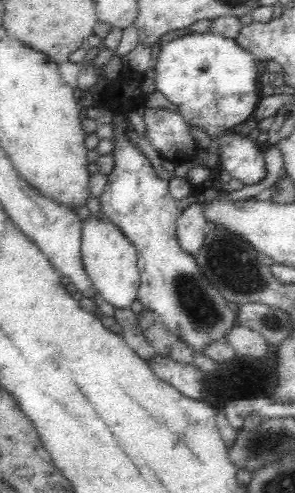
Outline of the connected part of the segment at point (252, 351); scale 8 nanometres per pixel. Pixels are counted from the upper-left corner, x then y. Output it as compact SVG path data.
M238 324L228 331L224 341L236 351L237 356L251 359L265 357L270 346L262 335Z

